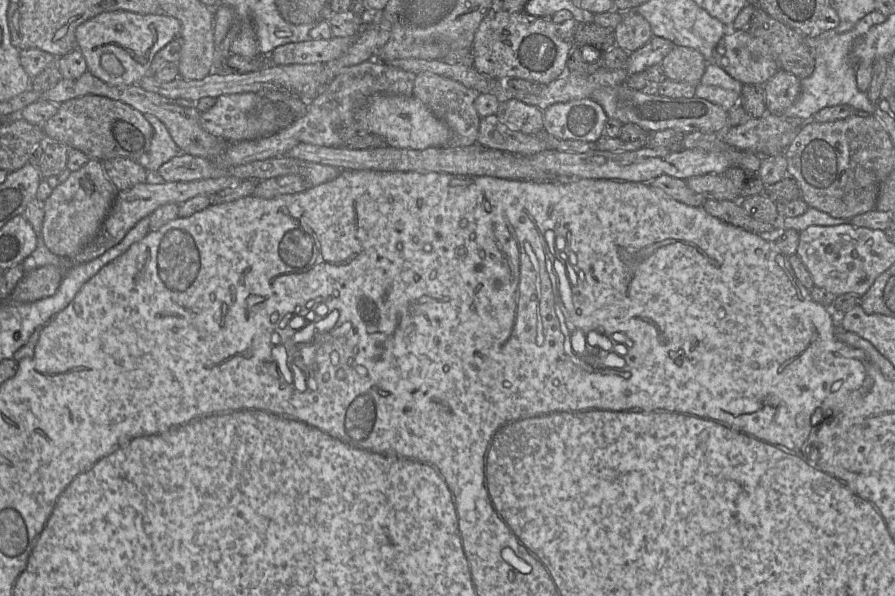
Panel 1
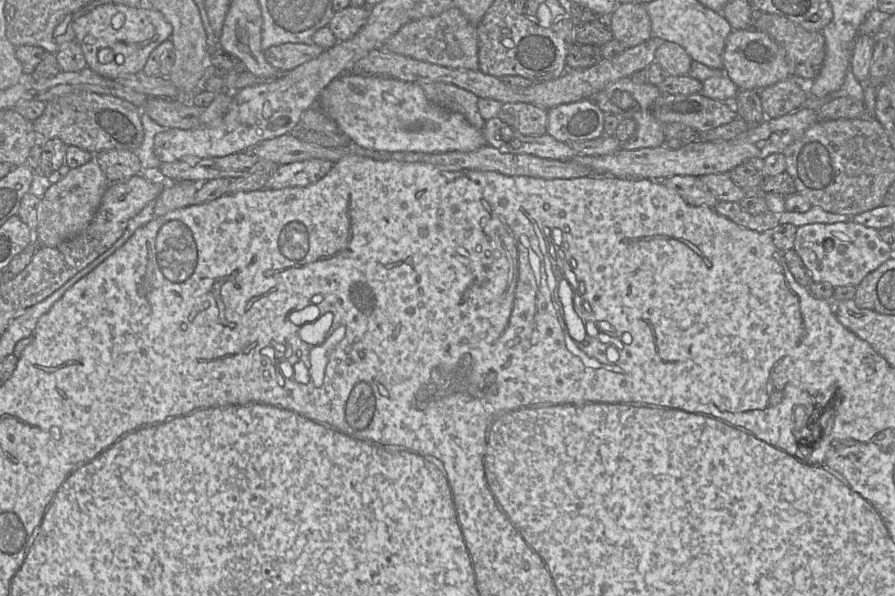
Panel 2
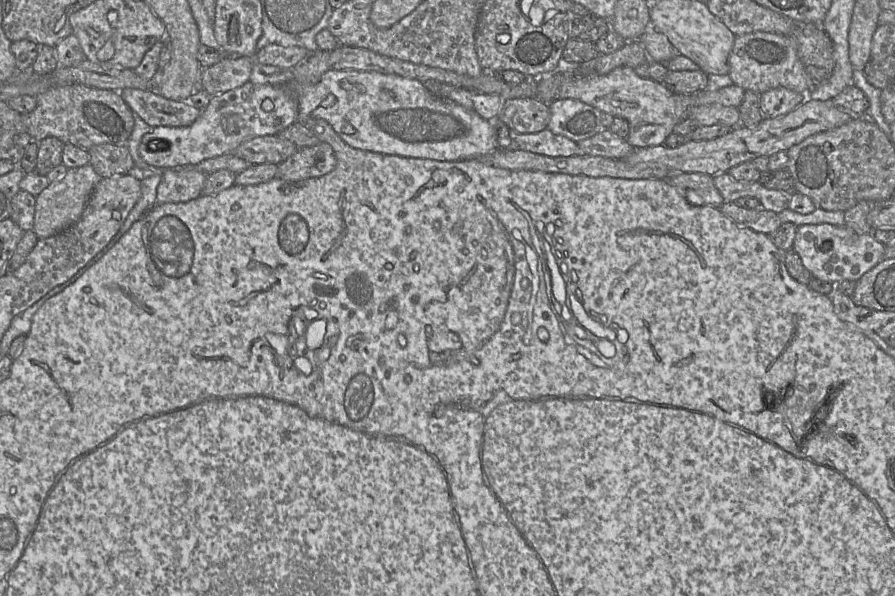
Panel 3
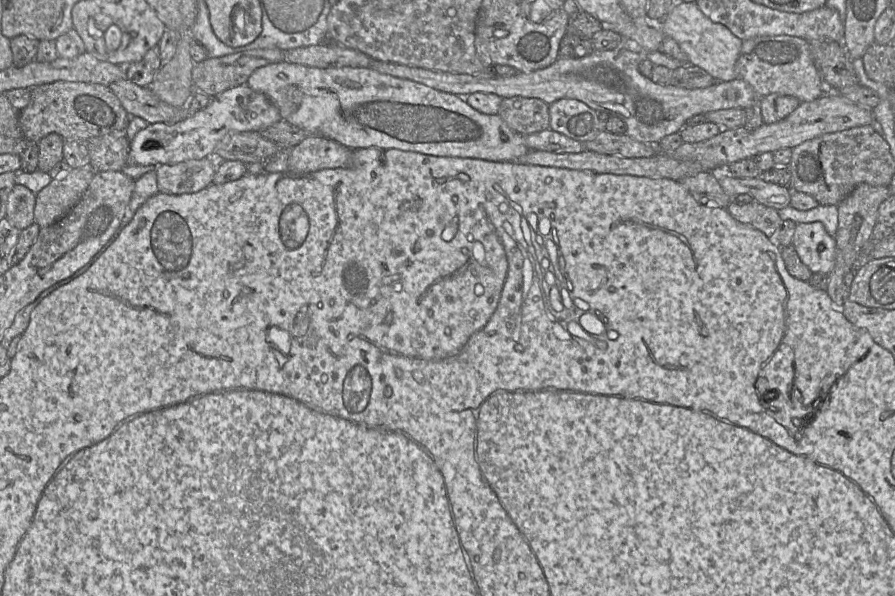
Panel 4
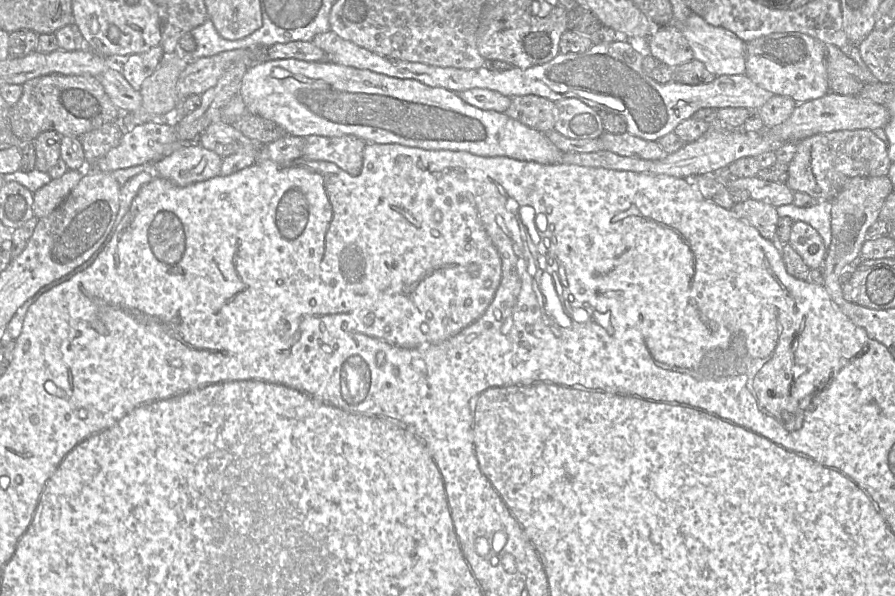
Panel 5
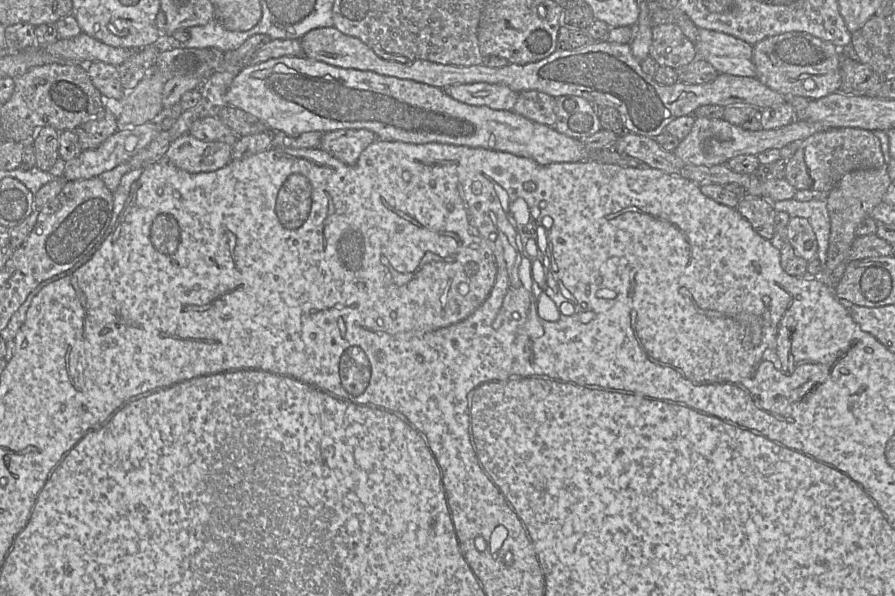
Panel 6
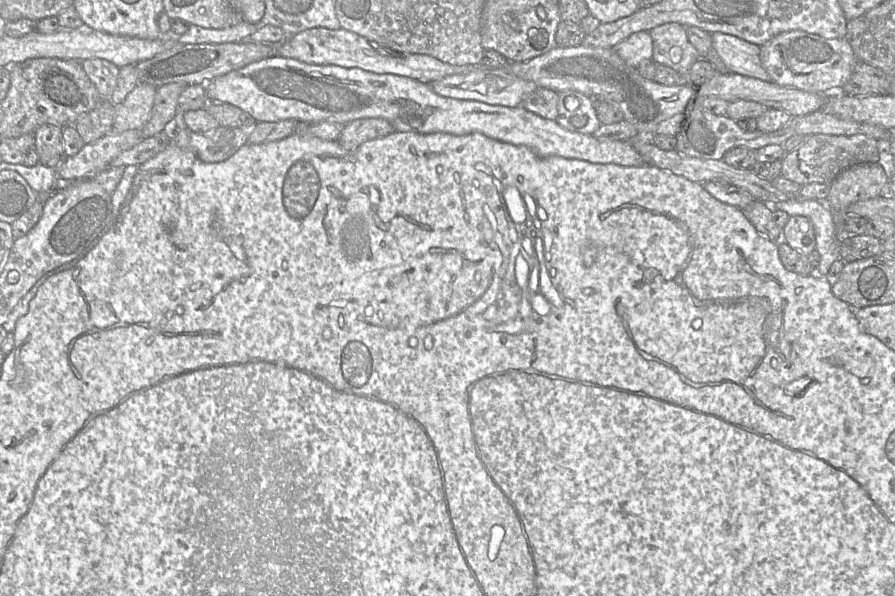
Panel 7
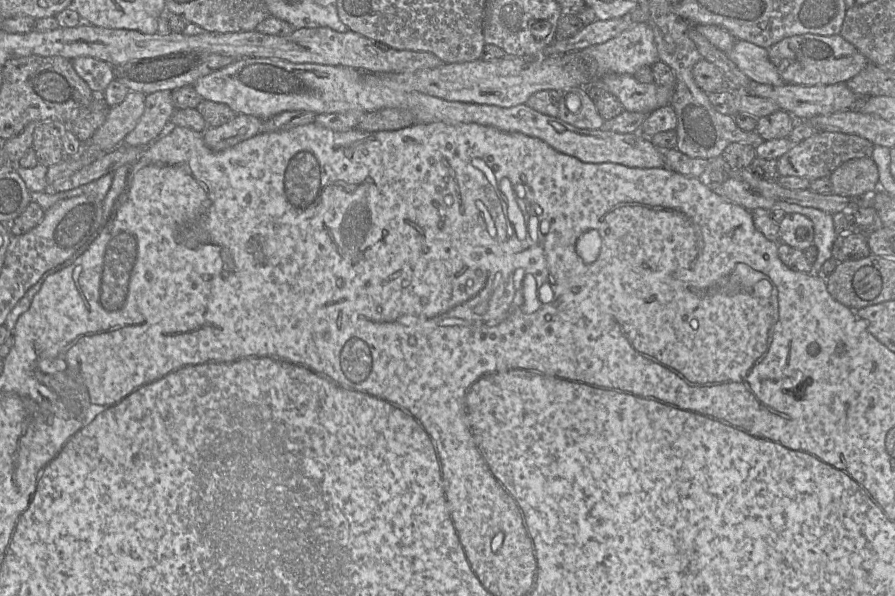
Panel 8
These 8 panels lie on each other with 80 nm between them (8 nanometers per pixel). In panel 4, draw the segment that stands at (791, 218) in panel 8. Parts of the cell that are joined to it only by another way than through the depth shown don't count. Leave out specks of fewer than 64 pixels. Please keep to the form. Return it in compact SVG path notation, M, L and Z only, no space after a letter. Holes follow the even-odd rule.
M821 222L799 223L792 246L812 273L829 275L835 266L836 241Z

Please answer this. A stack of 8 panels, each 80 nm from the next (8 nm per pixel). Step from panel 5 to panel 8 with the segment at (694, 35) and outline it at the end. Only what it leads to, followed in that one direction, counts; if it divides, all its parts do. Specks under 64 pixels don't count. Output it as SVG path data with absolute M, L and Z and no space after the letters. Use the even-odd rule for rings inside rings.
M737 40L727 56L751 81L772 86L785 84L769 59L768 49Z

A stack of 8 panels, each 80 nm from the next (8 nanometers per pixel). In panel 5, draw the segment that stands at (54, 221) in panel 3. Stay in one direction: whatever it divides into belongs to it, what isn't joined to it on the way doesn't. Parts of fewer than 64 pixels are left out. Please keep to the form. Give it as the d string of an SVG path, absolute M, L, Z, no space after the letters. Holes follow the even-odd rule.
M84 169L68 170L61 177L52 179L48 184L34 192L34 216L40 219L52 213L79 183L84 172Z

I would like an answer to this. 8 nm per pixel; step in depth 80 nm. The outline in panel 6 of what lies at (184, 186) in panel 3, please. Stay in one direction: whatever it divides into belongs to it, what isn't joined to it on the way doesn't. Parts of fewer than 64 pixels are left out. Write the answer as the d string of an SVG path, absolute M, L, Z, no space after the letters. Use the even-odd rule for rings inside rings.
M187 133L172 142L164 159L189 173L212 172L231 161L233 146L204 142Z

